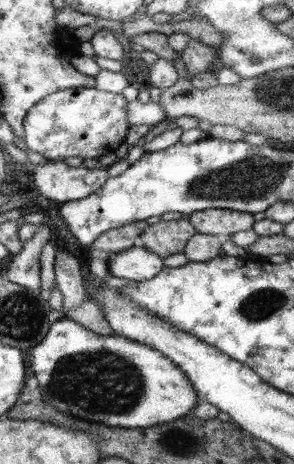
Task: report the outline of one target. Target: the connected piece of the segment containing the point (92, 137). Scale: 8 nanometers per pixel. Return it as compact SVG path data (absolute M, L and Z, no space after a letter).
M71 88L54 92L29 110L23 119L24 140L29 152L39 152L49 161L63 161L69 156L99 158L115 152L125 142L130 128L127 100L122 94L96 88Z

